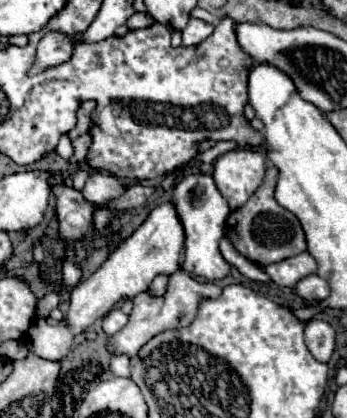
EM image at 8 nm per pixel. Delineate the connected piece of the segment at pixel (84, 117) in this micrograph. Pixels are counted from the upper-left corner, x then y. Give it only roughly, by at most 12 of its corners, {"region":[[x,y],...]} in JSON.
{"region":[[82,102],[78,110],[78,124],[68,132],[72,140],[90,130],[96,102]]}

